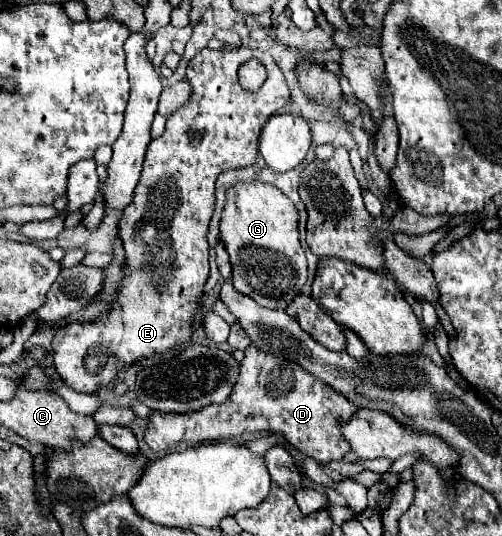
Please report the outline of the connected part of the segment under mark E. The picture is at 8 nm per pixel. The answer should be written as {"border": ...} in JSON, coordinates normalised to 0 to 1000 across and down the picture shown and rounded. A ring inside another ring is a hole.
{"border":[[[402,91],[375,118],[371,144],[382,159],[378,188],[335,218],[331,244],[295,271],[267,371],[247,386],[243,405],[235,409],[235,438],[247,457],[247,494],[227,562],[215,569],[211,584],[183,599],[135,599],[104,632],[108,685],[124,711],[155,733],[187,733],[231,707],[235,692],[335,651],[382,640],[386,588],[402,576],[406,532],[418,517],[414,416],[426,401],[426,341],[446,319],[486,315],[510,304],[518,237],[526,237],[546,207],[562,207],[578,192],[578,166],[562,132],[534,99],[514,91]],[[502,106],[534,121],[534,144],[510,174],[482,166],[474,155],[474,125]]]}

